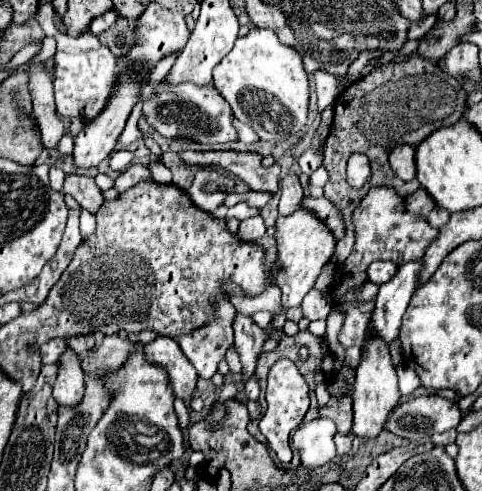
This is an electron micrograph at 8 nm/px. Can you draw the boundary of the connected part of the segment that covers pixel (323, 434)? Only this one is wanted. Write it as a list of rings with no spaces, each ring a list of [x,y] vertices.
[[[314,419],[294,433],[292,441],[294,441],[294,447],[300,453],[300,467],[302,469],[318,469],[318,467],[326,465],[328,461],[332,461],[336,457],[336,447],[334,447],[334,441],[332,441],[334,433],[336,433],[336,425],[330,419]]]

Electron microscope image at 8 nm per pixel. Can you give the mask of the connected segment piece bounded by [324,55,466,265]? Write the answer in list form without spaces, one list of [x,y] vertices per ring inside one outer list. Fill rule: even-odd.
[[[412,55],[402,63],[382,65],[340,93],[334,103],[334,121],[324,147],[324,165],[330,173],[324,195],[342,209],[346,227],[346,235],[337,241],[331,260],[335,265],[341,265],[353,250],[355,233],[352,213],[372,185],[392,187],[400,197],[408,197],[420,187],[418,183],[402,183],[398,177],[394,177],[388,165],[388,153],[396,147],[396,143],[418,143],[434,129],[440,129],[442,125],[454,125],[454,121],[460,119],[464,107],[466,91],[462,89],[460,81],[448,77],[442,67],[422,59],[420,55]],[[354,151],[366,153],[370,157],[372,181],[364,191],[356,191],[346,185],[346,161]]]

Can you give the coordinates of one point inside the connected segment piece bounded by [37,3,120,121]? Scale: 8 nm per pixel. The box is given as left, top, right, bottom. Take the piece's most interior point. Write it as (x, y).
(85, 69)

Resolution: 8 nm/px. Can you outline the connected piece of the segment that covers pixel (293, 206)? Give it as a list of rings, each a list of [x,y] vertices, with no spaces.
[[[288,173],[282,179],[282,197],[280,197],[280,215],[290,215],[298,209],[302,209],[302,201],[304,201],[304,193],[302,193],[302,185],[298,181],[298,175]]]

